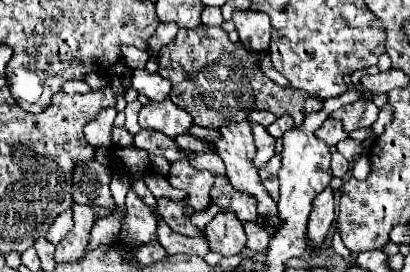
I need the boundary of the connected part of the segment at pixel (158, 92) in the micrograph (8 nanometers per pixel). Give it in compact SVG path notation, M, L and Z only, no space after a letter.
M135 69L133 71L133 79L131 79L131 87L139 93L149 97L151 101L163 101L169 97L171 93L171 83L163 77L159 77L159 73L149 73L145 69Z

